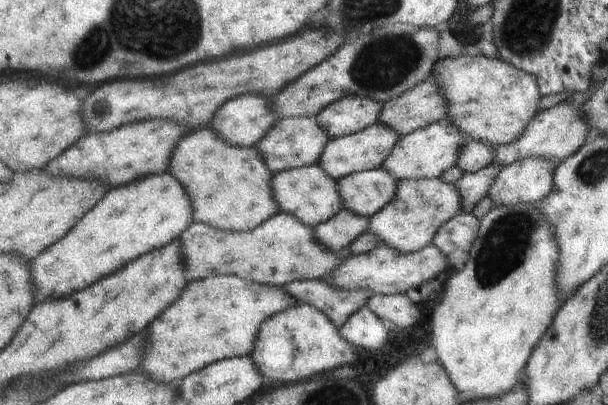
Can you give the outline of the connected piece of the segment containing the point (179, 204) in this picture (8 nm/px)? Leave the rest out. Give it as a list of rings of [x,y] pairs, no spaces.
[[[151,174],[109,194],[87,213],[65,238],[30,262],[38,301],[69,298],[137,258],[169,246],[194,223],[193,204],[186,187],[174,174]]]

